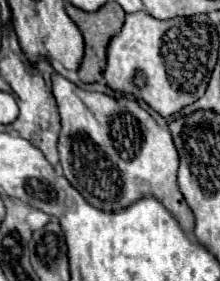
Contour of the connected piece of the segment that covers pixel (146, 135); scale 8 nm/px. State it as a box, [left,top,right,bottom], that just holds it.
[52,74,194,232]

